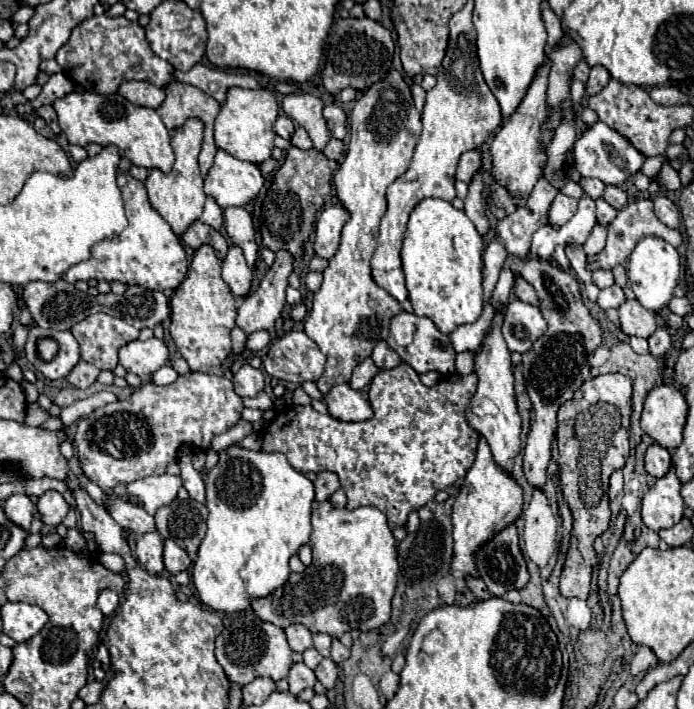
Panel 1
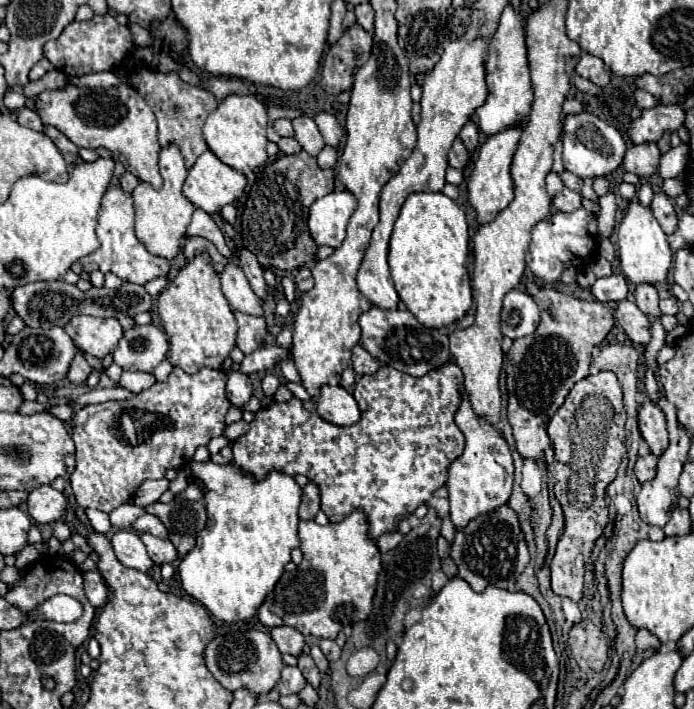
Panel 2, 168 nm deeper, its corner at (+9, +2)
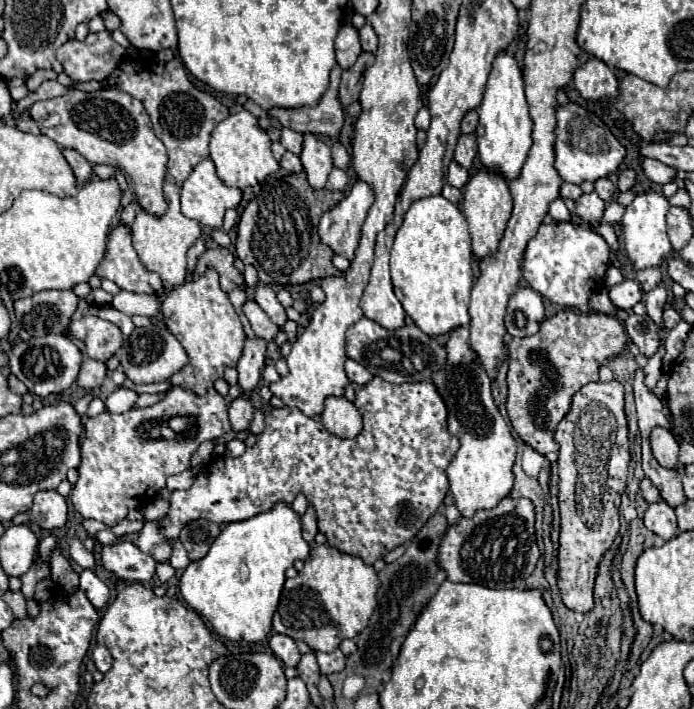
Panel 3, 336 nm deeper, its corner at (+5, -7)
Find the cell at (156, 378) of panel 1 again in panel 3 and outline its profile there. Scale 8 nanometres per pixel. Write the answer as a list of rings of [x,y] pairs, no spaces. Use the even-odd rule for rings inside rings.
[[[119,388],[119,390],[115,390],[115,392],[105,400],[105,406],[107,406],[111,412],[119,414],[119,412],[131,410],[131,408],[135,406],[135,402],[137,402],[137,396],[139,396],[139,394],[137,394],[135,390]]]

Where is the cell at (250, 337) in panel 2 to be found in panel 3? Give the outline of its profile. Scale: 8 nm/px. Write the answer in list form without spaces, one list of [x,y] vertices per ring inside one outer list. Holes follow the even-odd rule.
[[[261,336],[245,338],[243,356],[237,364],[239,384],[243,388],[241,396],[245,396],[245,398],[249,396],[249,392],[257,386],[257,382],[261,378],[261,370],[265,366],[265,352],[267,352],[267,340],[263,340]]]

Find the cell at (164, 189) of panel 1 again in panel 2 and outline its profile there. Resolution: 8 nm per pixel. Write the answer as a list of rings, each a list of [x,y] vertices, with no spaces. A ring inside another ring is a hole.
[[[169,145],[161,149],[159,171],[163,177],[163,187],[157,191],[149,183],[139,183],[133,191],[133,207],[135,207],[135,235],[145,245],[145,249],[157,257],[171,261],[183,243],[185,229],[195,211],[193,203],[187,201],[181,193],[181,187],[187,177],[187,169],[177,145]]]

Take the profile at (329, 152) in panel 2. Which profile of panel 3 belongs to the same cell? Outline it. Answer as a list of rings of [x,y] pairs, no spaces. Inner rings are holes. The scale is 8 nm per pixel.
[[[333,168],[331,174],[329,174],[329,178],[327,178],[325,188],[327,190],[345,190],[345,186],[347,186],[347,174],[345,174],[345,170]]]

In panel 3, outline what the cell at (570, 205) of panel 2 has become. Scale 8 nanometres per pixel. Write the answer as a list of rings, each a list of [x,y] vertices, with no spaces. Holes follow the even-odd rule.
[[[597,192],[583,194],[575,202],[575,214],[581,216],[589,224],[597,224],[601,220],[601,216],[603,216],[603,210],[605,210],[605,202],[597,196]]]

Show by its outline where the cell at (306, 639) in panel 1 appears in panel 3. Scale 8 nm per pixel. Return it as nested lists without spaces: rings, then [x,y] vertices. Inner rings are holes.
[[[273,634],[271,640],[271,650],[273,654],[285,664],[285,666],[297,666],[299,660],[301,660],[301,654],[299,654],[299,648],[295,644],[293,638],[289,636],[283,636],[283,634]]]

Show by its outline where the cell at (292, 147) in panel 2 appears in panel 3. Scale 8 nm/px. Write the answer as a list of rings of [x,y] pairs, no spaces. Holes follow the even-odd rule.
[[[285,152],[283,160],[281,160],[279,164],[281,164],[281,168],[285,168],[289,174],[295,174],[295,172],[301,172],[301,170],[303,170],[299,156],[293,154],[293,152]]]

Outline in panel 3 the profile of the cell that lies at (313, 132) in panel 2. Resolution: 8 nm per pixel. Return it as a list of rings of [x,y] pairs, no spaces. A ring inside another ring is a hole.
[[[305,134],[303,136],[301,162],[303,162],[305,174],[309,178],[309,184],[317,186],[317,188],[323,188],[325,182],[327,182],[329,170],[333,168],[329,146],[319,136]]]

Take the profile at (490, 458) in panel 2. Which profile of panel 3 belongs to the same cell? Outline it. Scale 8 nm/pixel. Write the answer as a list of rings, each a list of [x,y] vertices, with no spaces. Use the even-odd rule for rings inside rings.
[[[455,328],[449,334],[449,342],[445,346],[449,362],[441,374],[433,376],[433,384],[441,392],[449,410],[449,432],[455,434],[461,442],[457,456],[447,468],[447,478],[455,506],[463,518],[471,518],[477,510],[493,508],[511,494],[515,462],[515,438],[493,404],[491,382],[487,374],[473,362],[467,340],[467,328]]]

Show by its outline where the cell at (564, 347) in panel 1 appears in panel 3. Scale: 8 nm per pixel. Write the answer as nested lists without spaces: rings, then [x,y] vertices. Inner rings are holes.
[[[561,310],[541,322],[537,334],[529,338],[513,338],[509,344],[509,396],[507,412],[513,430],[535,452],[547,456],[557,452],[553,440],[557,424],[571,410],[571,398],[589,382],[599,382],[599,360],[607,360],[623,350],[627,332],[611,314],[581,314]]]

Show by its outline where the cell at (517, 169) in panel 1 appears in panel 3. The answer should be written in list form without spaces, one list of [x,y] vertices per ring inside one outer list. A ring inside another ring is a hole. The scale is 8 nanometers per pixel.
[[[483,168],[467,182],[465,194],[463,194],[463,212],[469,222],[469,232],[473,238],[473,254],[477,258],[493,254],[497,250],[503,230],[507,226],[507,220],[511,216],[511,208],[513,208],[513,198],[511,198],[507,180],[499,172]]]

